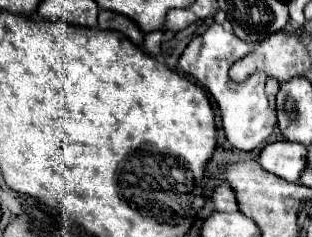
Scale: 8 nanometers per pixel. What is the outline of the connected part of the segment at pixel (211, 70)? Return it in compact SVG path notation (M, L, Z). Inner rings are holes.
M213 23L207 27L207 31L195 39L189 41L189 45L185 47L181 59L179 59L179 67L195 77L217 101L219 113L221 113L221 121L223 121L223 131L229 139L229 143L237 149L243 151L253 151L257 147L261 147L263 143L267 143L267 139L273 135L275 125L277 125L277 117L269 107L269 101L265 97L265 75L257 73L251 75L245 83L233 83L229 79L229 69L231 65L245 57L249 51L253 49L253 45L239 41L239 37L235 37L233 33L225 31L219 23Z

